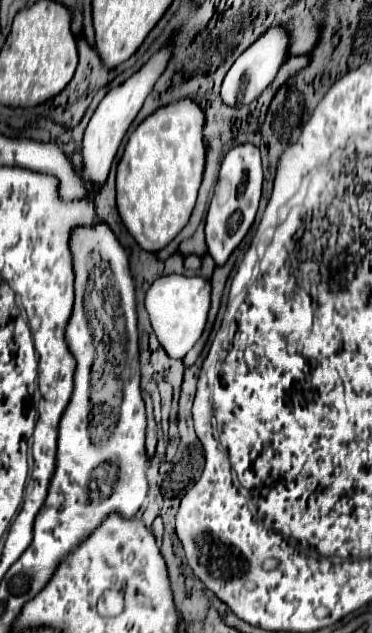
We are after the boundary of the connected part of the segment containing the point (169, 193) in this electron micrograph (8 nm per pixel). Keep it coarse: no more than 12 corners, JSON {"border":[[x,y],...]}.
{"border":[[158,108],[128,138],[118,212],[148,252],[190,220],[204,110]]}

